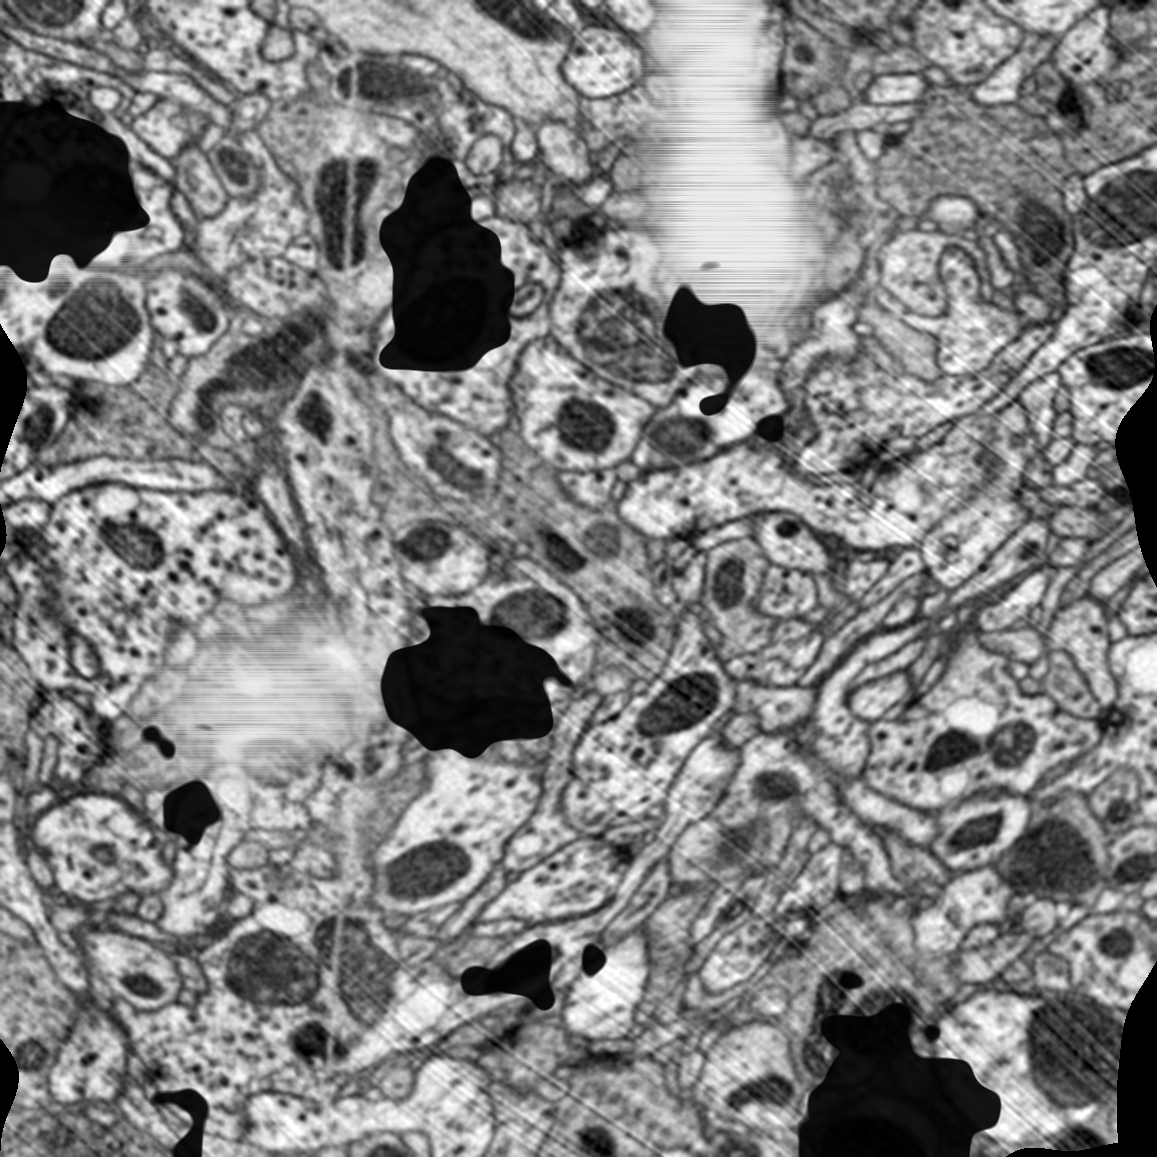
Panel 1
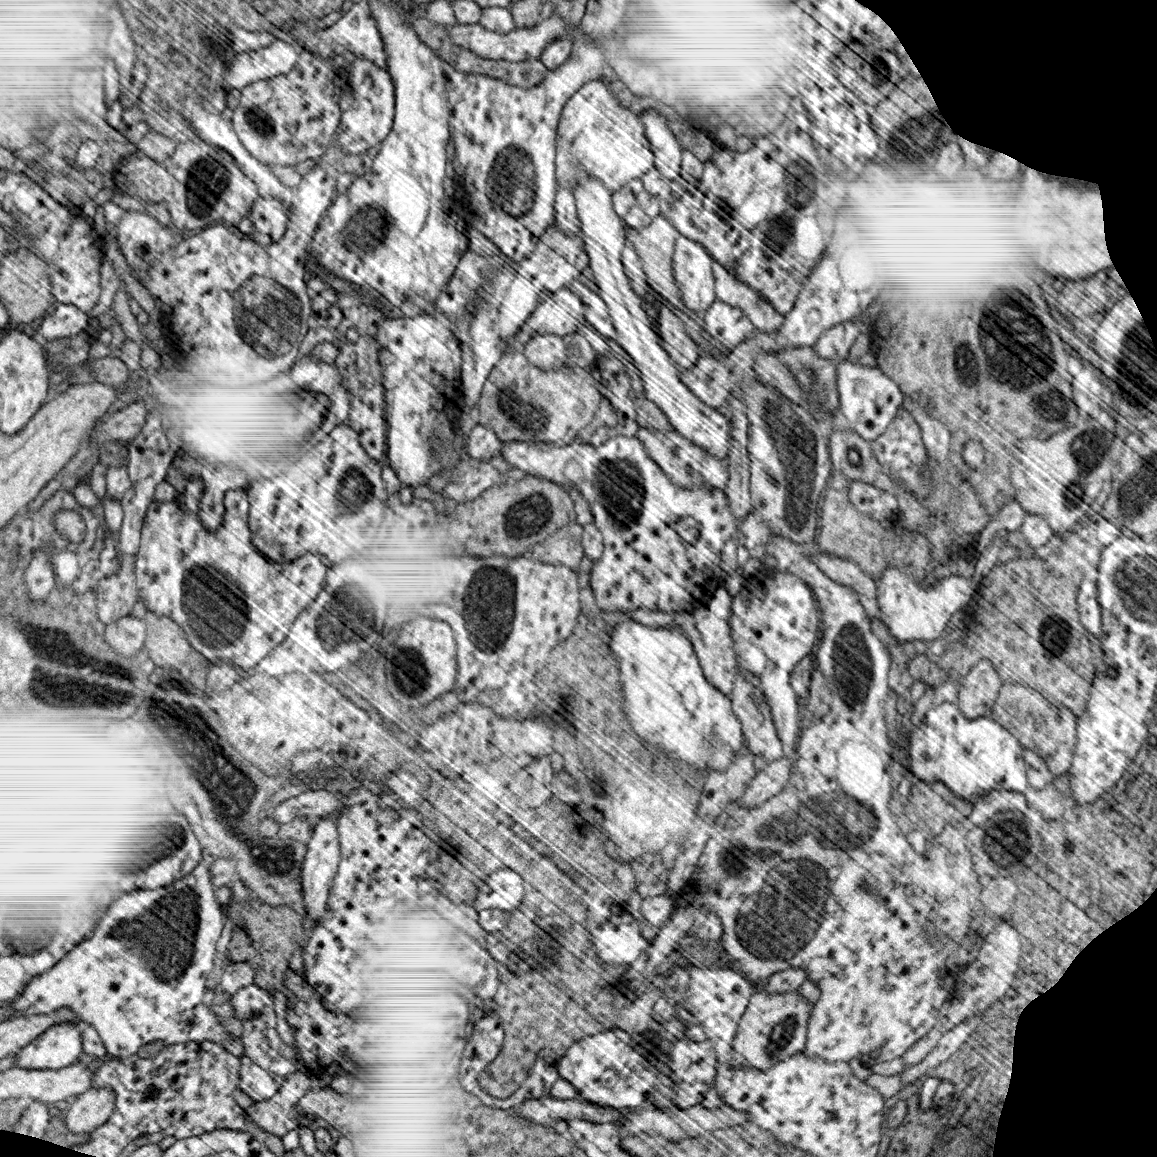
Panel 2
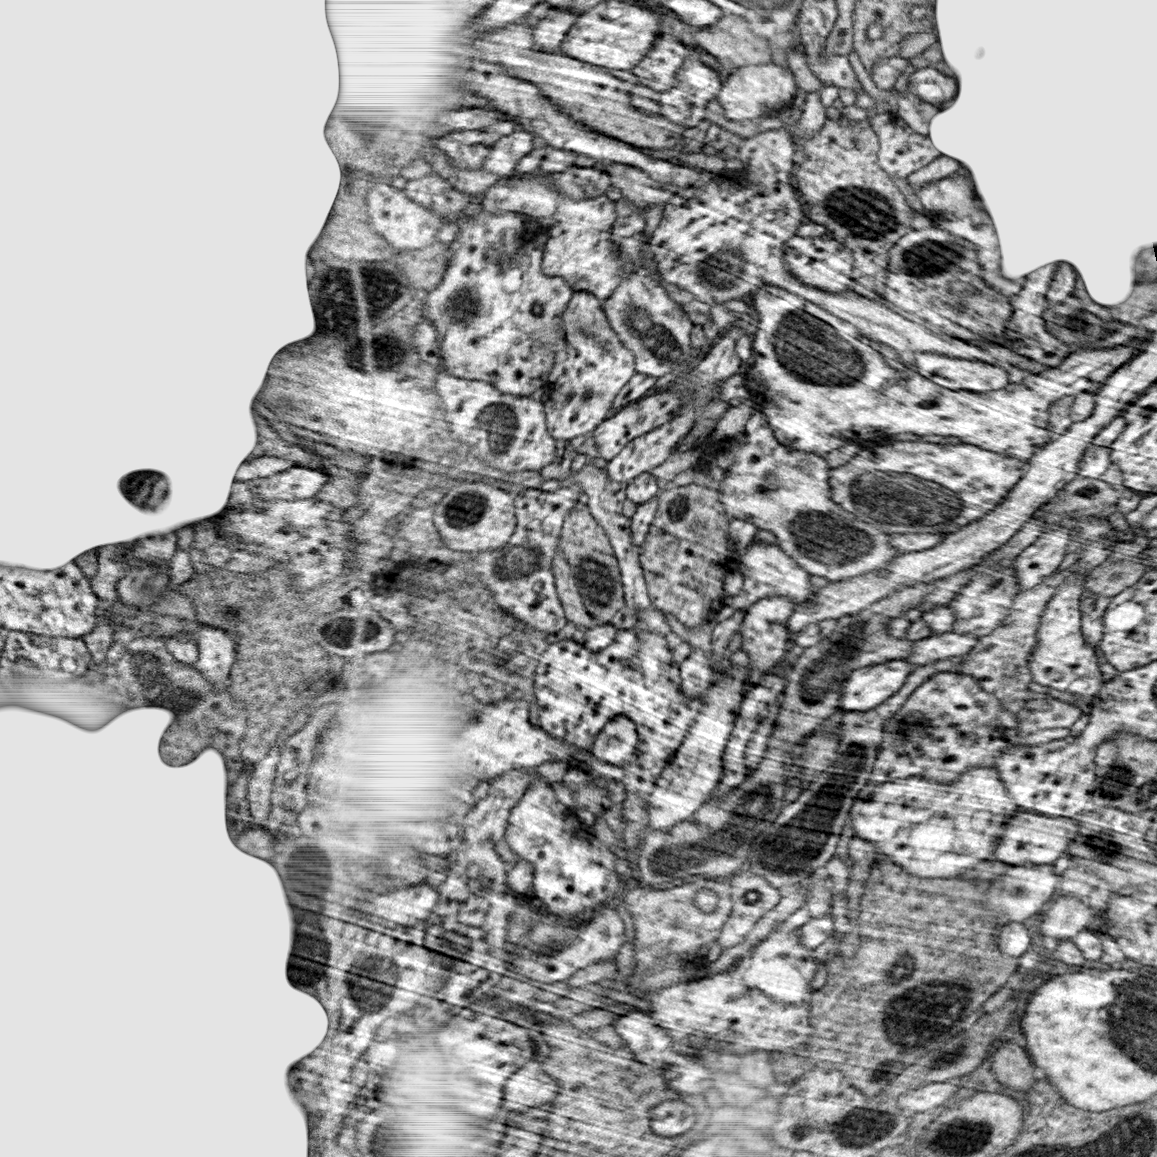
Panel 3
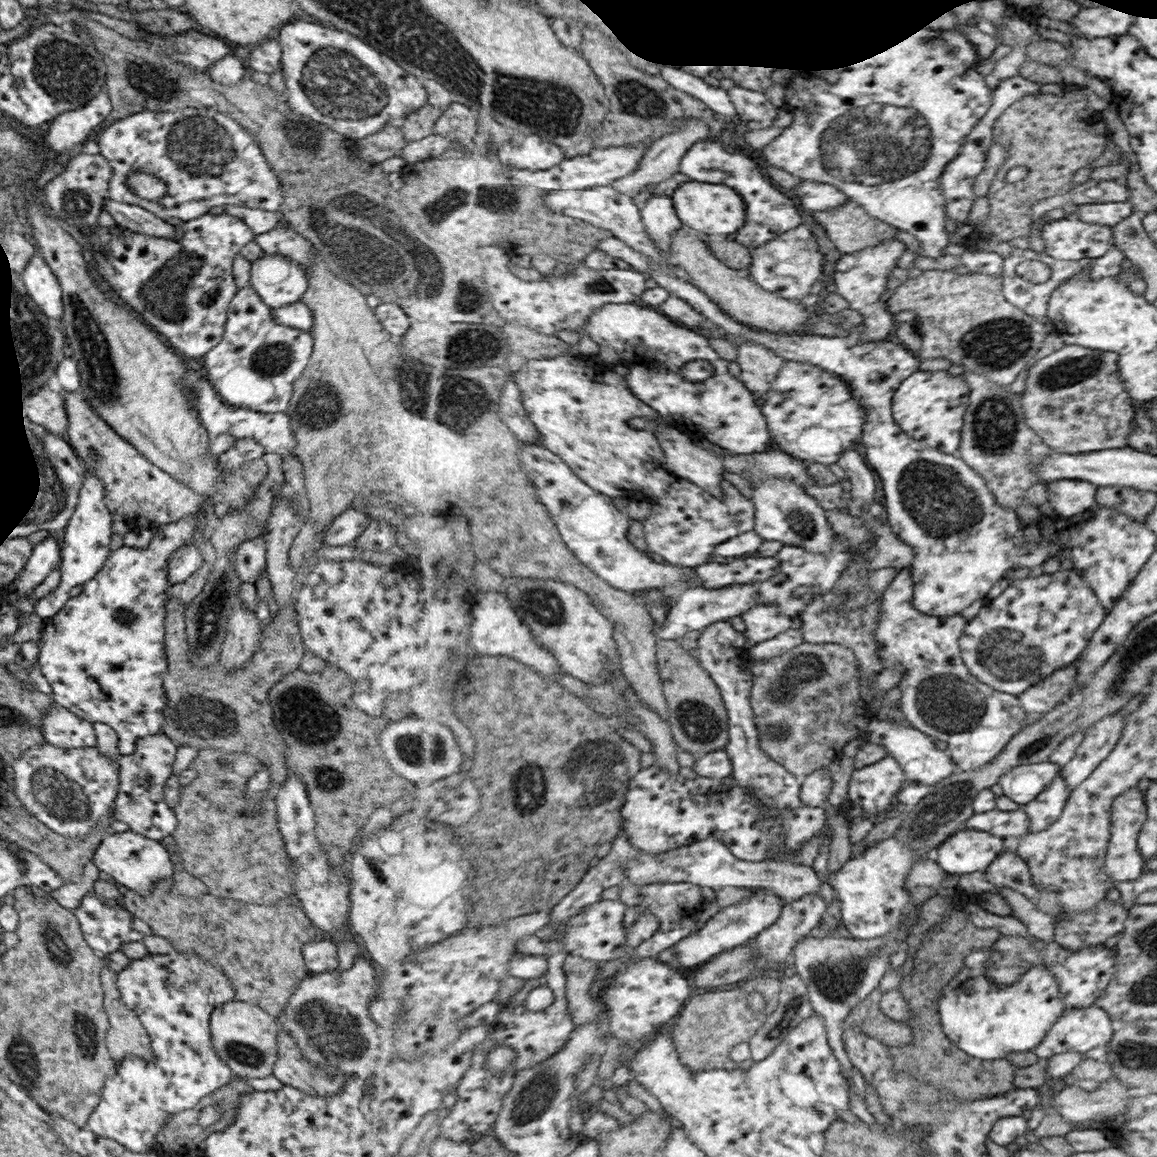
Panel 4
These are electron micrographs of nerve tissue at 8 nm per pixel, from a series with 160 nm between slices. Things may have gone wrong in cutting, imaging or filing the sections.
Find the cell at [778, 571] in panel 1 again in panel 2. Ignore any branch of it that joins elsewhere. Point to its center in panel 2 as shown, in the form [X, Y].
[547, 350]

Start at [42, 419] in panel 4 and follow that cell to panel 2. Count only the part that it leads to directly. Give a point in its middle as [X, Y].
[93, 1109]

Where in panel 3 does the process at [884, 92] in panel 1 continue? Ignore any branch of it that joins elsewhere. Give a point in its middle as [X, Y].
[932, 86]

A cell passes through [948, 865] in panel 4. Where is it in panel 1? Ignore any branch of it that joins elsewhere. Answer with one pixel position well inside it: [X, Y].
[874, 700]

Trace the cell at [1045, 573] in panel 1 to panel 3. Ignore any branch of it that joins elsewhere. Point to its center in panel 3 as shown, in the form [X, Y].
[940, 647]

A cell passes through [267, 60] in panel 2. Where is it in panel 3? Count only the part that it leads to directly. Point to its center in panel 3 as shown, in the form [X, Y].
[957, 208]

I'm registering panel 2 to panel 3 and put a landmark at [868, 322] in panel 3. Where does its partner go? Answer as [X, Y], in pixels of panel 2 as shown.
[329, 179]

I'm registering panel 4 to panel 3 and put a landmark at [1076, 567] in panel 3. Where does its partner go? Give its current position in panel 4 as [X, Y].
[1147, 737]

